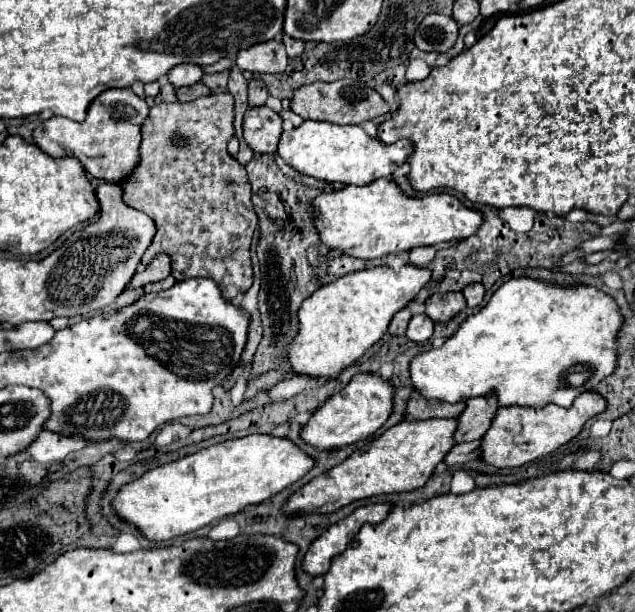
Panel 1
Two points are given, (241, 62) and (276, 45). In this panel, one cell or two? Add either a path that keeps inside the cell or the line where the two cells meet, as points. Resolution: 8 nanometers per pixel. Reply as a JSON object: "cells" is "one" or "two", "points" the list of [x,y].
{"cells":"one","points":[[250,56]]}

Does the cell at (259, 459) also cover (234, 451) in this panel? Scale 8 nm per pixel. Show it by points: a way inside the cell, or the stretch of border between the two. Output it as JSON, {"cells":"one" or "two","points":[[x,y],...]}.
{"cells":"one","points":[[247,456]]}

